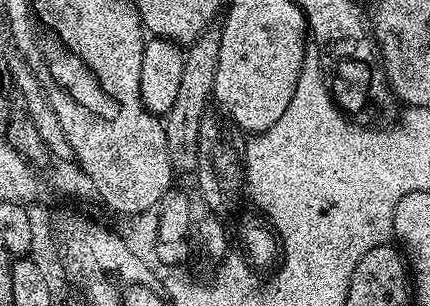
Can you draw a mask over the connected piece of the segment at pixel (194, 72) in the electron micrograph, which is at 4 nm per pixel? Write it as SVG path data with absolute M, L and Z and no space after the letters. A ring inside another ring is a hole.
M208 28L184 50L184 70L180 75L180 88L176 95L176 104L164 116L166 143L170 164L179 175L193 175L198 168L200 156L200 120L208 110L206 101L211 101L216 80L216 64L220 60L219 31Z

